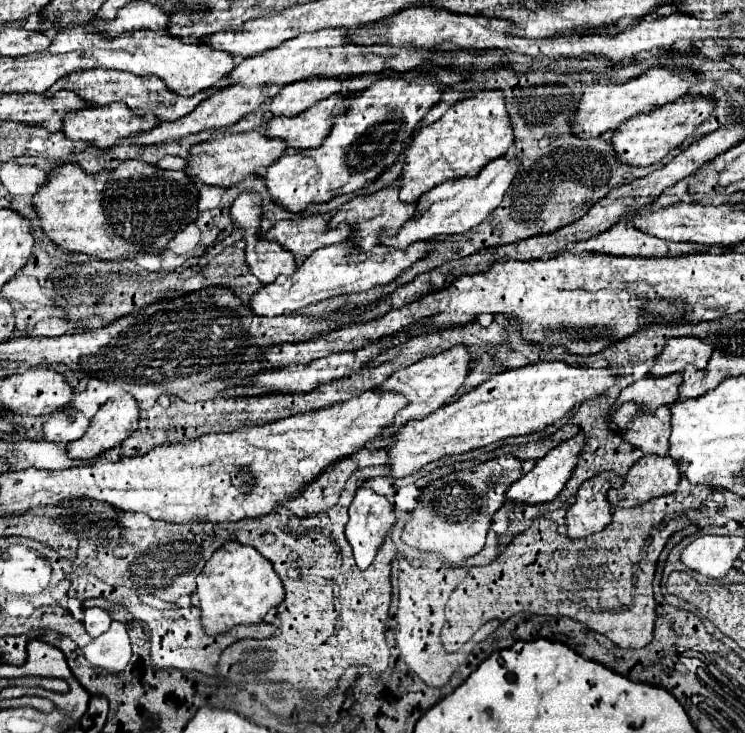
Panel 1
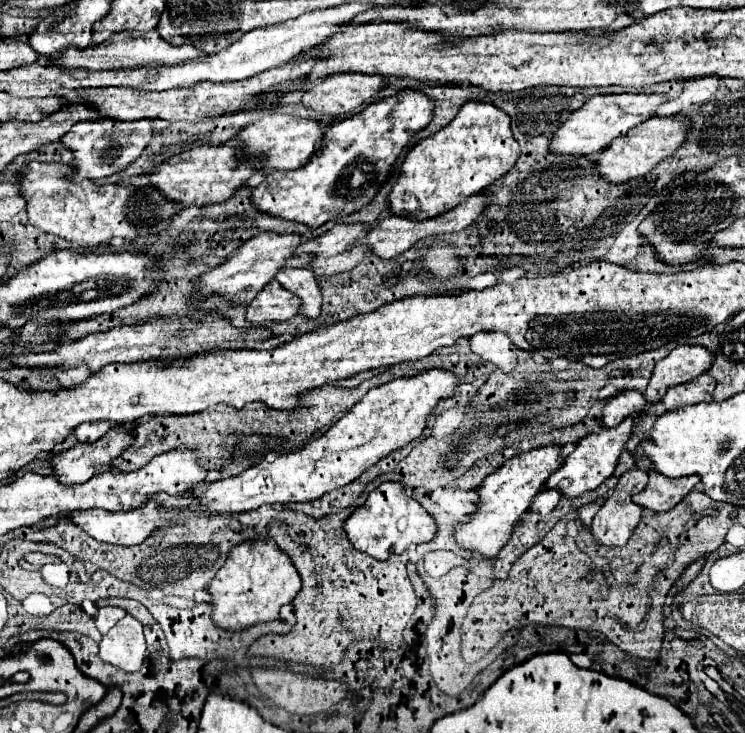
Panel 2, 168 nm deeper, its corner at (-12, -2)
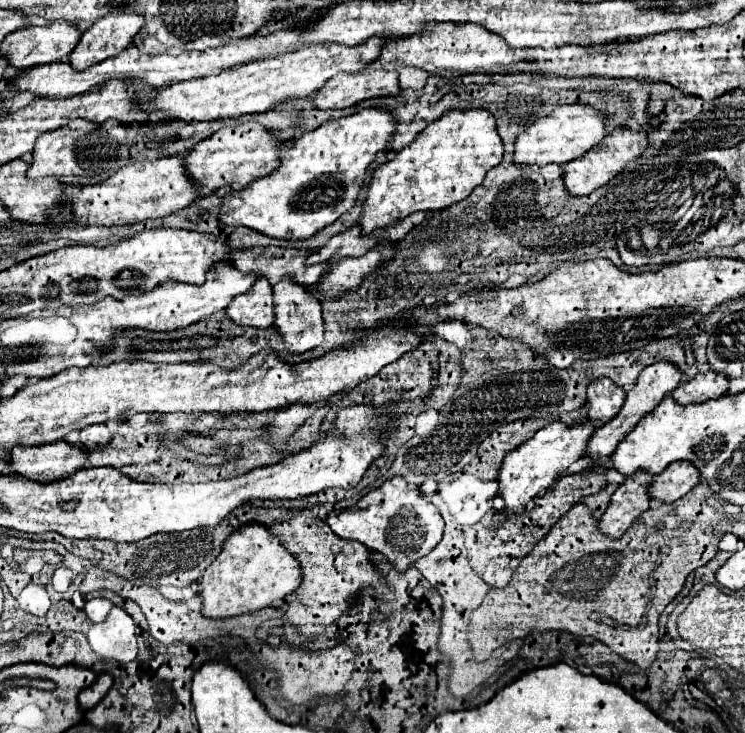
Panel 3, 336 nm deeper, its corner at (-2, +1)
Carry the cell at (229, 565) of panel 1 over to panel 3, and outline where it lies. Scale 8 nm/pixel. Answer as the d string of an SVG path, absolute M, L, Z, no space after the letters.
M246 524L224 542L222 552L204 570L202 584L202 614L206 618L230 618L252 614L270 606L274 600L294 592L302 582L298 560L284 550L280 540L262 524Z

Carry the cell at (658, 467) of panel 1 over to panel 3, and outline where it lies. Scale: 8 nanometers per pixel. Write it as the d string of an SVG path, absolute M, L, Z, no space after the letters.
M680 460L678 464L670 464L664 472L652 478L648 486L648 496L664 504L670 504L682 498L686 492L690 492L698 482L700 480L696 468L690 462Z

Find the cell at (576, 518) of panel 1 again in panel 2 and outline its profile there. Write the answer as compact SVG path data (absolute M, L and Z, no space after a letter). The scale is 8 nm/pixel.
M630 469L620 479L614 491L608 493L606 503L598 511L592 521L592 535L602 545L622 547L628 543L632 531L640 523L642 507L632 501L636 493L640 493L648 483L648 473L642 469Z

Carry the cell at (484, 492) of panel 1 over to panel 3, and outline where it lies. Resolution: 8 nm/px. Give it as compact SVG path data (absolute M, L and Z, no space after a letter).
M552 422L546 428L542 428L538 434L534 434L526 444L516 448L514 452L506 454L502 460L500 472L498 472L498 486L500 486L500 498L504 500L504 516L510 514L522 514L526 502L530 502L540 490L548 490L558 474L562 474L572 462L576 462L584 450L586 442L592 434L594 426L588 424L576 424L576 426L566 426L562 422Z

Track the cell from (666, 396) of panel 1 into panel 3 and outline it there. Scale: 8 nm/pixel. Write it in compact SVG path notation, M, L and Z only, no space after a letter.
M712 370L704 374L696 374L692 380L682 382L676 390L670 392L670 396L678 404L694 404L694 402L706 402L710 398L720 398L726 394L726 376L716 374Z

